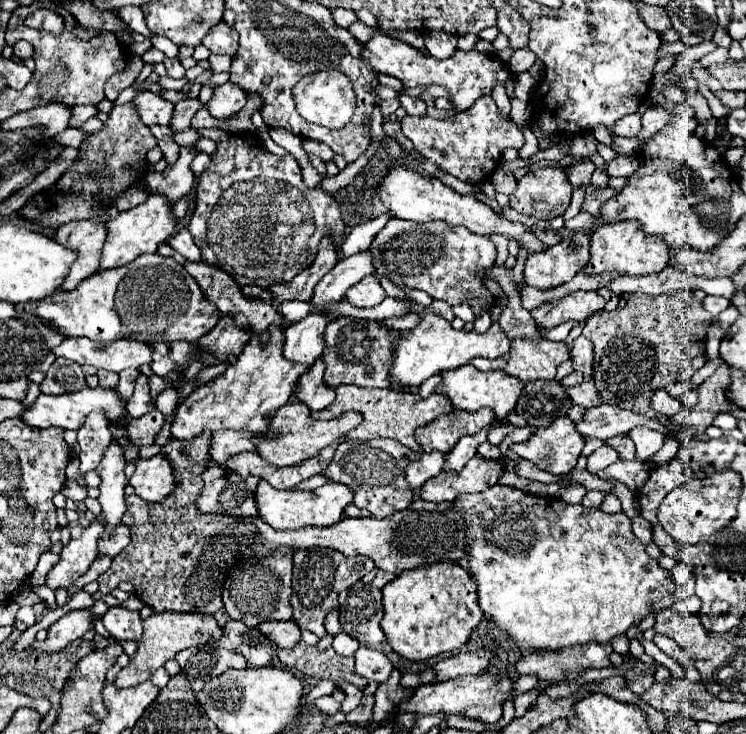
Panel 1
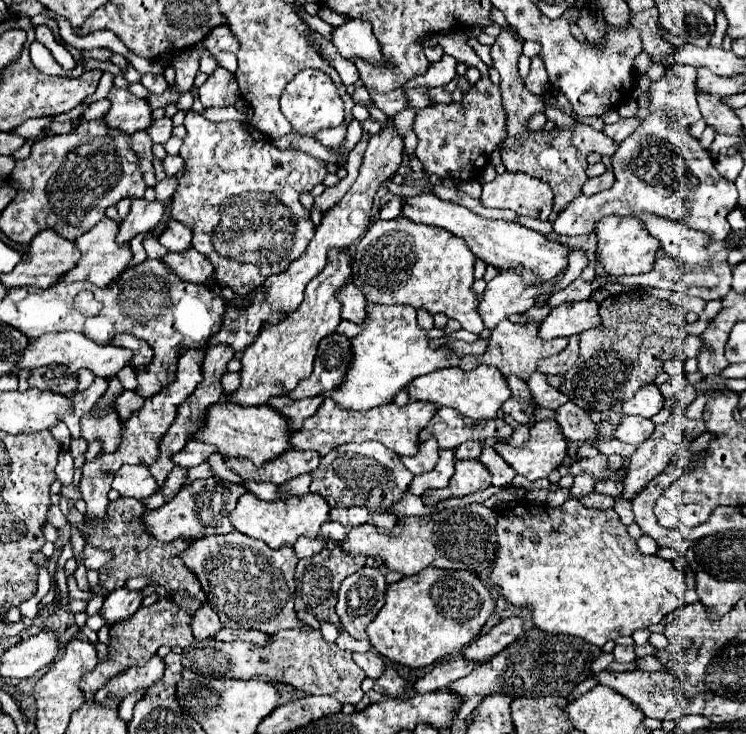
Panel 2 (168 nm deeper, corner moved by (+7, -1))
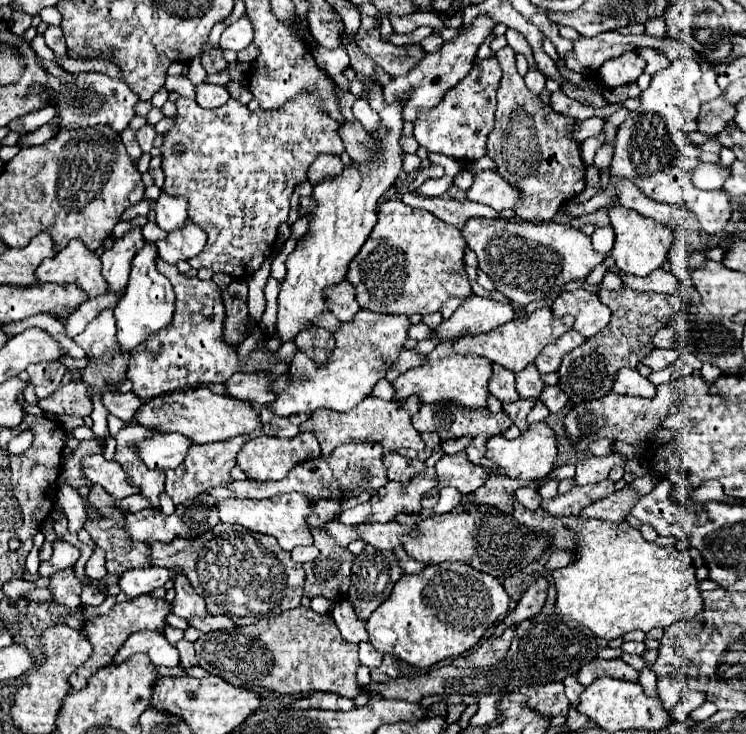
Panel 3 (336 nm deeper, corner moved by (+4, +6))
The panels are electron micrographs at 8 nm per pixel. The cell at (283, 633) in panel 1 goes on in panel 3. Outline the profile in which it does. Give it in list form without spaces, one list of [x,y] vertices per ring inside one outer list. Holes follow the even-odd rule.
[[[206,615],[206,617],[190,617],[188,619],[188,625],[202,631],[202,633],[210,633],[210,631],[218,631],[218,629],[224,629],[224,631],[232,631],[236,625],[232,623],[230,617],[226,615]]]

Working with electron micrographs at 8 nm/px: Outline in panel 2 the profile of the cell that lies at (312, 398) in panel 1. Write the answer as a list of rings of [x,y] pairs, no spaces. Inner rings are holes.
[[[287,394],[271,398],[269,406],[273,406],[275,410],[279,410],[283,416],[287,416],[289,426],[293,432],[301,430],[301,424],[305,418],[313,416],[317,412],[317,408],[321,406],[323,396],[313,396],[313,398],[303,398],[303,400],[291,400],[287,398]]]

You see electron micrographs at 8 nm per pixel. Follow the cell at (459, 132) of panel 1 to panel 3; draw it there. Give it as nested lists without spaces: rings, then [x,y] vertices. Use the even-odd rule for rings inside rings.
[[[496,57],[476,61],[470,73],[444,95],[440,107],[432,107],[432,111],[424,111],[414,121],[414,137],[416,141],[434,153],[452,155],[464,163],[480,159],[486,155],[486,139],[494,127],[494,111],[496,111],[496,91],[500,83],[502,71]]]

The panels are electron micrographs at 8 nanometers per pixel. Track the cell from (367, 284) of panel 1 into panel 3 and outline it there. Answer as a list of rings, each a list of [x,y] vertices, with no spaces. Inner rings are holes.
[[[348,281],[338,283],[336,287],[328,287],[326,297],[328,297],[328,309],[340,321],[354,319],[354,315],[360,311],[356,297],[354,297],[354,287]]]

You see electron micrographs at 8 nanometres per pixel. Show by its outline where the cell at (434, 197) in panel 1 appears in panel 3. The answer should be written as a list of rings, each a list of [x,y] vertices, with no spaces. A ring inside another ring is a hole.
[[[474,217],[462,229],[466,245],[476,253],[478,267],[492,279],[496,291],[506,295],[514,305],[528,305],[530,301],[548,299],[558,295],[570,281],[586,279],[592,269],[596,269],[606,255],[592,249],[590,237],[580,229],[572,229],[562,223],[528,223],[528,221],[506,221],[506,219],[484,219]]]

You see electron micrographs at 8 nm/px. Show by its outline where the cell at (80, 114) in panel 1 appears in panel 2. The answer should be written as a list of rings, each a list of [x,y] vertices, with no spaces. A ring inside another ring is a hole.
[[[41,116],[41,118],[27,120],[12,131],[20,136],[25,136],[26,138],[34,138],[44,127],[49,126],[52,122],[55,122],[53,116]]]

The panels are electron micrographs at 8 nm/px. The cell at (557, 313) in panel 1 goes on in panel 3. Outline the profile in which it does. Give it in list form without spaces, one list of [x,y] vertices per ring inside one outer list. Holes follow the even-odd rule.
[[[584,289],[558,295],[550,309],[556,317],[574,315],[574,331],[584,337],[596,335],[610,321],[610,309],[600,303],[596,293],[586,293]]]

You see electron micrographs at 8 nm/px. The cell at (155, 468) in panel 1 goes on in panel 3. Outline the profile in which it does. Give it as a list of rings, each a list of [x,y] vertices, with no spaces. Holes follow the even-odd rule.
[[[90,455],[82,459],[82,479],[104,487],[108,495],[112,495],[112,499],[116,501],[140,493],[138,487],[128,485],[122,467],[116,461],[104,459],[102,455]]]

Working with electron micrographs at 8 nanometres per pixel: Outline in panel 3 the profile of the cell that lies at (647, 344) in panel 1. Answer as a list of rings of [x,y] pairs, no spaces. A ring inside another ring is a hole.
[[[602,289],[598,297],[612,311],[610,323],[598,335],[586,339],[584,345],[570,351],[570,355],[562,359],[558,371],[560,379],[558,387],[568,395],[572,403],[600,399],[608,395],[612,391],[616,371],[622,367],[634,369],[652,351],[654,333],[666,325],[670,315],[682,309],[682,297],[678,295],[638,293],[632,289],[618,289],[618,291]]]

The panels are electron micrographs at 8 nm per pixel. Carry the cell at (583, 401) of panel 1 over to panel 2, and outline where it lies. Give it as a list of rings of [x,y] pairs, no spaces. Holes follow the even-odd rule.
[[[535,372],[535,374],[527,380],[527,384],[529,384],[529,388],[531,388],[531,394],[533,394],[537,406],[557,410],[557,406],[563,406],[563,404],[569,400],[569,398],[565,398],[565,394],[559,394],[559,390],[553,388],[553,386],[547,382],[547,376],[541,374],[541,372]]]

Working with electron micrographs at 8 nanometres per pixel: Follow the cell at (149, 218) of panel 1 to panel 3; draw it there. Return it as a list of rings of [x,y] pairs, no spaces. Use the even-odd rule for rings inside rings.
[[[74,239],[56,257],[44,259],[36,269],[36,285],[56,283],[78,285],[88,299],[94,299],[106,291],[106,279],[100,273],[100,259]]]

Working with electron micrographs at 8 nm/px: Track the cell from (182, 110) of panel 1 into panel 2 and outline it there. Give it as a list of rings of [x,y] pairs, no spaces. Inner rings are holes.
[[[169,116],[161,118],[161,120],[155,120],[149,128],[147,128],[151,140],[157,144],[157,142],[167,142],[171,138],[171,132],[173,132],[173,120]]]

